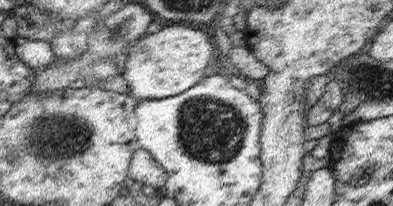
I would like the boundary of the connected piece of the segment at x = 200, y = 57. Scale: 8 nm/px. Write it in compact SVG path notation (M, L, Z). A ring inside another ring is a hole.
M155 26L159 30L133 46L121 75L127 81L129 94L137 101L163 99L182 94L195 86L205 74L205 67L213 62L215 43L207 33L189 26Z

